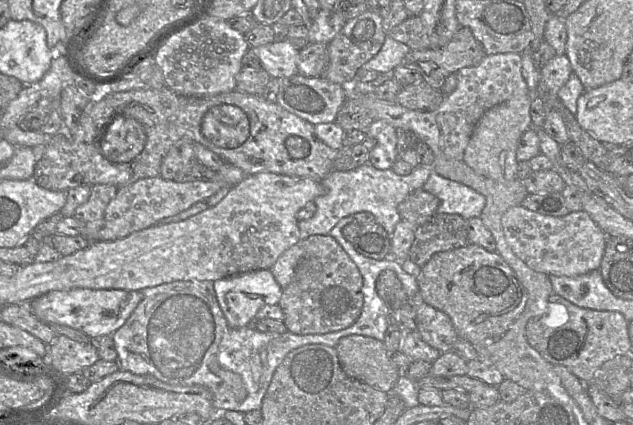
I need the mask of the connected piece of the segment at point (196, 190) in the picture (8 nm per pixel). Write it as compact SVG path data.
M224 162L212 181L176 182L156 176L139 179L119 187L106 207L104 225L97 234L97 241L122 239L134 232L154 226L161 219L177 215L194 204L206 200L221 188L238 185L245 177L246 174L240 168Z

